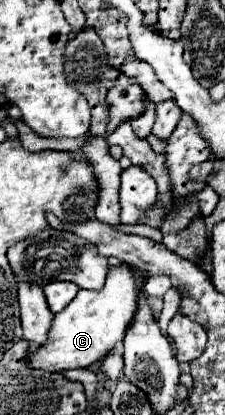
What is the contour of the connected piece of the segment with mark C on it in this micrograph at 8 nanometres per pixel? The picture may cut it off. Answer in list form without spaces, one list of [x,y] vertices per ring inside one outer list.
[[[128,263],[110,267],[102,289],[80,289],[78,295],[66,305],[66,309],[56,313],[46,345],[42,345],[36,353],[28,355],[30,365],[34,369],[58,373],[64,369],[90,367],[92,363],[104,359],[110,349],[116,349],[118,343],[122,343],[124,333],[138,311],[138,299],[144,283],[146,279],[142,277],[142,271],[134,269]]]

